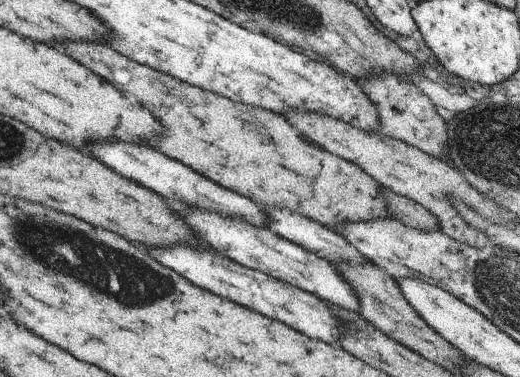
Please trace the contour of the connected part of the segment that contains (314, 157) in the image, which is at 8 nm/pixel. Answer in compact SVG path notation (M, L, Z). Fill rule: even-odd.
M61 42L61 46L63 46L65 54L67 54L69 58L77 60L81 66L85 66L85 68L89 68L89 70L97 68L95 74L101 76L105 82L109 82L109 84L119 84L119 86L121 86L121 88L119 88L121 92L131 92L131 90L135 90L135 92L139 92L139 94L145 94L145 98L147 98L147 102L149 102L149 106L146 107L149 108L149 112L153 114L153 118L159 122L157 134L155 134L147 144L149 144L151 148L159 150L161 154L167 154L167 158L179 160L181 164L189 166L189 168L195 170L197 174L201 174L201 176L213 180L215 184L218 184L227 190L233 190L233 192L241 194L241 196L245 196L245 198L249 198L249 200L252 200L262 208L273 210L285 209L289 212L295 212L295 214L301 214L301 216L305 216L305 218L309 218L309 220L313 220L313 222L317 222L317 224L321 224L321 226L326 226L328 229L334 229L337 224L343 224L343 222L371 222L371 220L375 220L375 218L393 219L393 216L387 212L387 204L385 204L385 200L383 200L381 187L376 181L365 174L357 165L353 164L353 162L347 162L347 160L343 160L343 158L339 158L339 156L335 156L334 154L327 152L327 150L323 150L323 148L317 146L317 144L313 144L313 142L302 137L301 133L285 120L284 115L258 106L231 102L224 96L219 96L218 94L201 90L199 87L185 84L185 82L181 82L178 78L167 76L167 74L163 74L158 70L153 70L148 66L136 63L130 58L110 49L107 45L91 44L91 42Z

